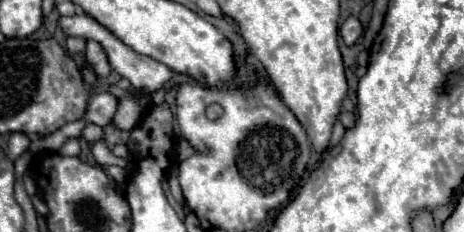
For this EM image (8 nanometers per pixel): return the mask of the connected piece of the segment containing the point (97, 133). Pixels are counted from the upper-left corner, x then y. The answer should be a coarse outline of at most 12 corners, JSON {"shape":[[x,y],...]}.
{"shape":[[86,124],[80,136],[88,142],[104,138],[102,128]]}

